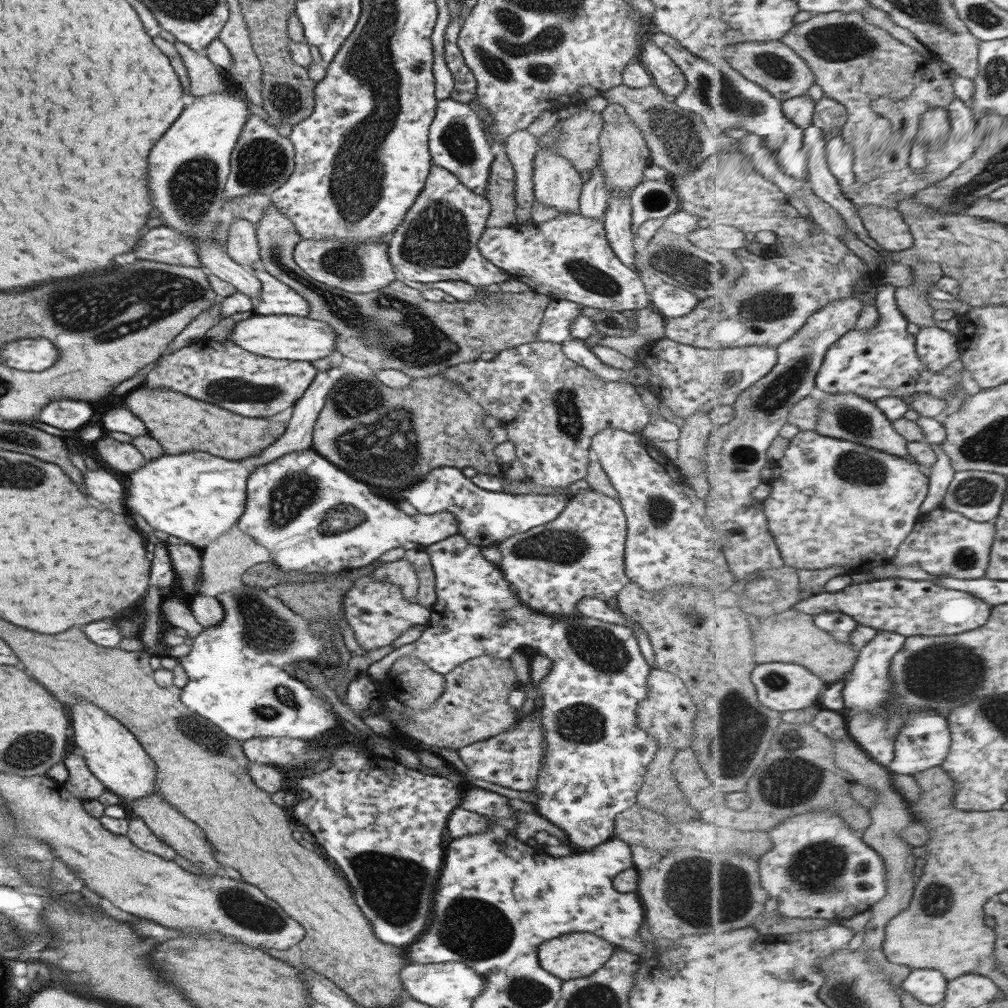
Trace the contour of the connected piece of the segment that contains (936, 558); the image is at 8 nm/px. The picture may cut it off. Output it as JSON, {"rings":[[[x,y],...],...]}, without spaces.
{"rings":[[[945,508],[922,514],[915,531],[900,548],[894,564],[918,565],[936,576],[953,576],[961,579],[979,579],[988,574],[991,555],[999,534],[996,521],[978,522],[961,512]]]}

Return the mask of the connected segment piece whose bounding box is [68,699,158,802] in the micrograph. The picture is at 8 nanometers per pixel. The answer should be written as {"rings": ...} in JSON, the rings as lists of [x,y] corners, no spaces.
{"rings":[[[86,699],[74,705],[70,717],[71,745],[79,748],[92,773],[110,792],[128,802],[158,793],[157,763],[153,762],[139,740],[119,721]]]}

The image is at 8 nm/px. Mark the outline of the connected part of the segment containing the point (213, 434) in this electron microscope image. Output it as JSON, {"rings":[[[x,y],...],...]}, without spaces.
{"rings":[[[140,384],[124,396],[124,406],[144,422],[148,434],[161,444],[166,455],[202,451],[226,460],[244,460],[256,456],[284,434],[286,426],[280,421],[234,414],[184,395]]]}

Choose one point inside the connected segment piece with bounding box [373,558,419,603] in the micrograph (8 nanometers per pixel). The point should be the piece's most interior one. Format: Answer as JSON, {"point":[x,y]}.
{"point":[401,572]}

